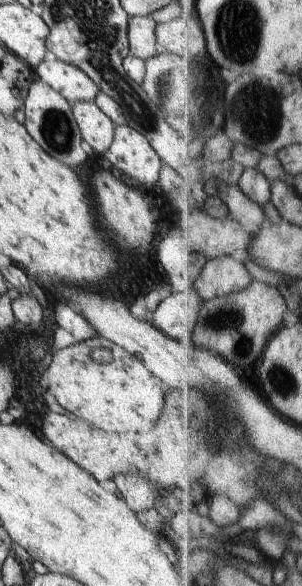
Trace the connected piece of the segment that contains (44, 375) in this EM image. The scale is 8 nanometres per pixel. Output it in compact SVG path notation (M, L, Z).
M99 334L53 350L49 367L41 370L41 382L67 412L105 432L147 430L163 408L163 388L157 377L136 356Z

